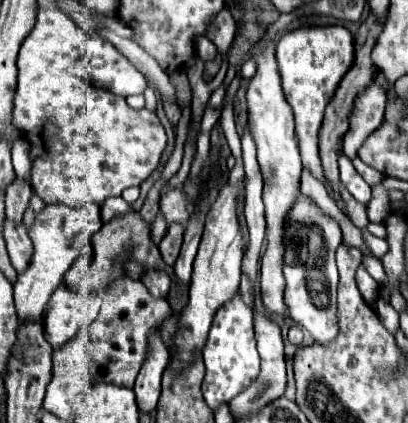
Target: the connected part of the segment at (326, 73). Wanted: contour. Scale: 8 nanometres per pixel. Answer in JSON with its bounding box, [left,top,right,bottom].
[275,25,355,183]

